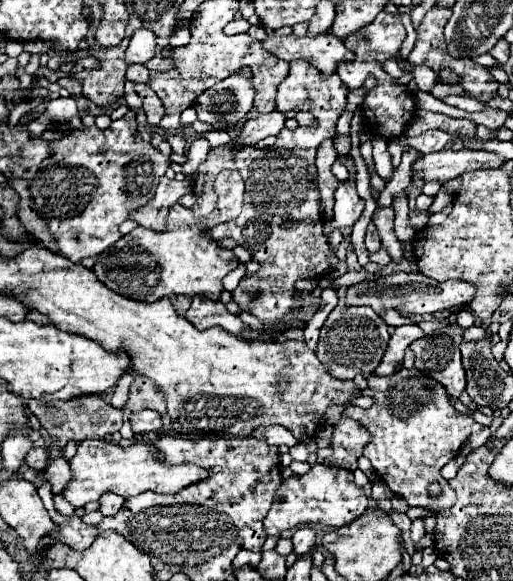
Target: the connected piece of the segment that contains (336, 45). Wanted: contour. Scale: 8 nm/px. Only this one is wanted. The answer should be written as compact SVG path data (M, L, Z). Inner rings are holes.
M323 33L319 37L279 37L271 35L261 43L269 53L273 53L279 59L293 61L293 59L305 59L315 69L321 71L323 77L329 77L337 71L337 65L343 61L353 61L355 53L345 47L345 43L331 33Z

